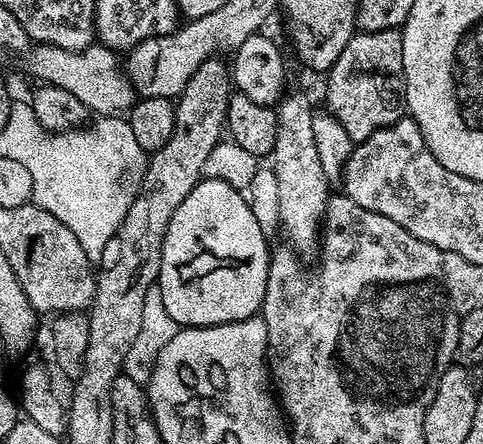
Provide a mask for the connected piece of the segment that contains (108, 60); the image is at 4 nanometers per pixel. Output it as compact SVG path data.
M40 42L27 49L27 56L30 75L37 76L40 79L37 81L45 85L74 94L74 98L78 98L78 102L82 102L82 106L86 106L89 113L99 114L101 117L124 114L137 99L138 93L129 82L121 61L120 64L116 61L117 53L113 49L93 46L84 48L81 52L71 52L53 44Z

